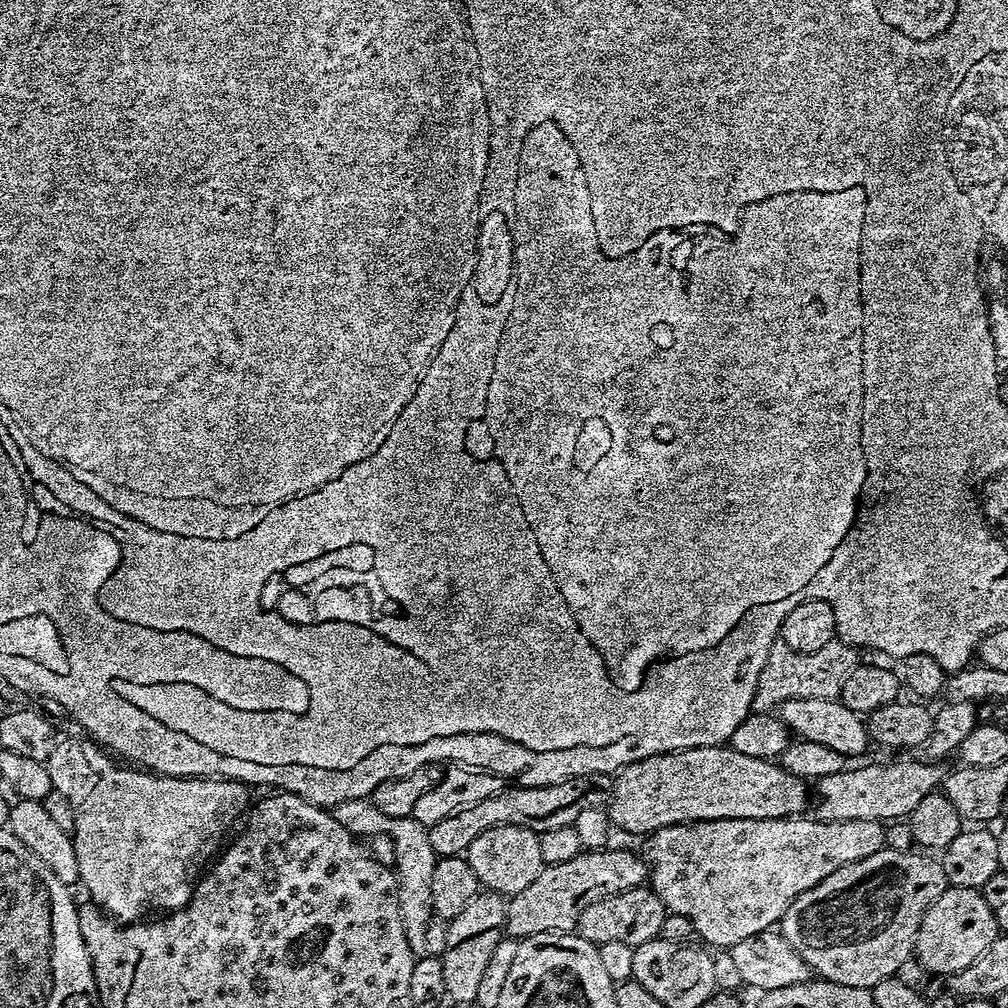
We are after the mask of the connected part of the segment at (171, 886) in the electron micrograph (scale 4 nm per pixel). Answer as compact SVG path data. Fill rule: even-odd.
M61 739L46 763L53 789L66 794L76 815L76 830L71 835L72 845L78 858L80 880L92 895L89 897L120 922L139 921L149 915L147 912L151 908L185 908L202 869L221 851L228 827L235 822L240 811L243 813L249 807L249 785L241 780L162 776L132 766L119 768L115 759L107 760L103 756L105 753L99 743L83 739ZM84 764L88 764L92 771L92 785L85 796Z

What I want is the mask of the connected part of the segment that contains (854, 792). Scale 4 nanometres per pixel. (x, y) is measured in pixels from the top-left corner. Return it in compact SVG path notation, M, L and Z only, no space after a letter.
M908 760L894 762L887 767L882 764L868 764L865 768L845 770L830 774L819 781L819 819L834 822L896 822L909 817L918 808L922 799L935 791L947 777L945 765L940 762Z

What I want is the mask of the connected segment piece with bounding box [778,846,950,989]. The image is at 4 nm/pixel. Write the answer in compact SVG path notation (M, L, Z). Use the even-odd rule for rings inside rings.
M889 846L879 848L874 854L862 858L853 864L839 868L830 874L825 882L848 882L852 874L860 874L866 870L866 864L874 864L872 868L888 862L888 912L858 912L848 918L838 916L832 924L826 918L826 928L816 928L814 914L814 896L820 894L818 886L806 890L798 896L788 908L778 925L781 936L798 950L798 954L809 966L809 969L819 979L829 980L838 986L858 986L873 988L886 978L897 975L900 967L909 959L913 959L916 950L916 935L918 934L924 916L930 906L941 896L949 883L944 873L943 863L939 859L931 860L931 855L915 856L915 851L896 852Z

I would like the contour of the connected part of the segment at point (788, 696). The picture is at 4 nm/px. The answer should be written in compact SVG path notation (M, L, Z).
M833 638L822 650L799 652L790 645L778 642L766 658L756 693L752 699L753 713L775 713L780 705L796 698L822 698L840 700L843 687L854 670L862 664L861 653L851 644Z

